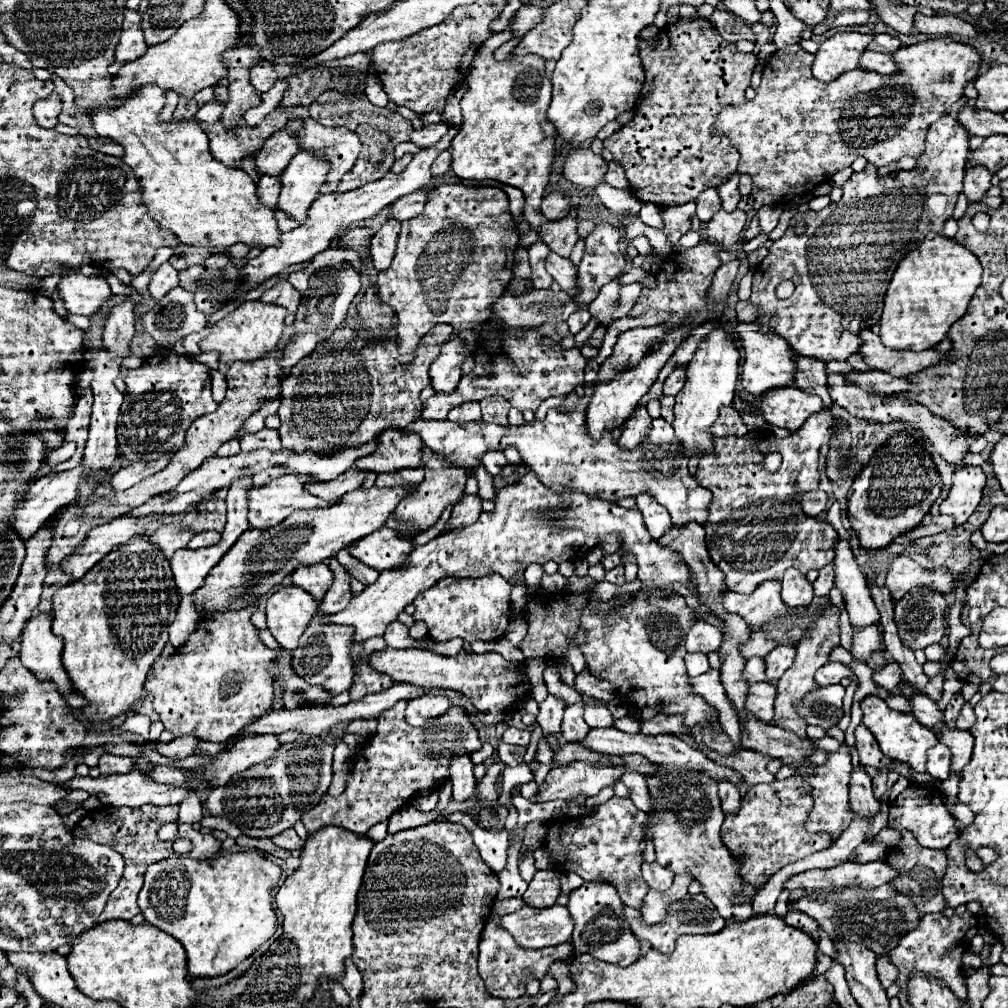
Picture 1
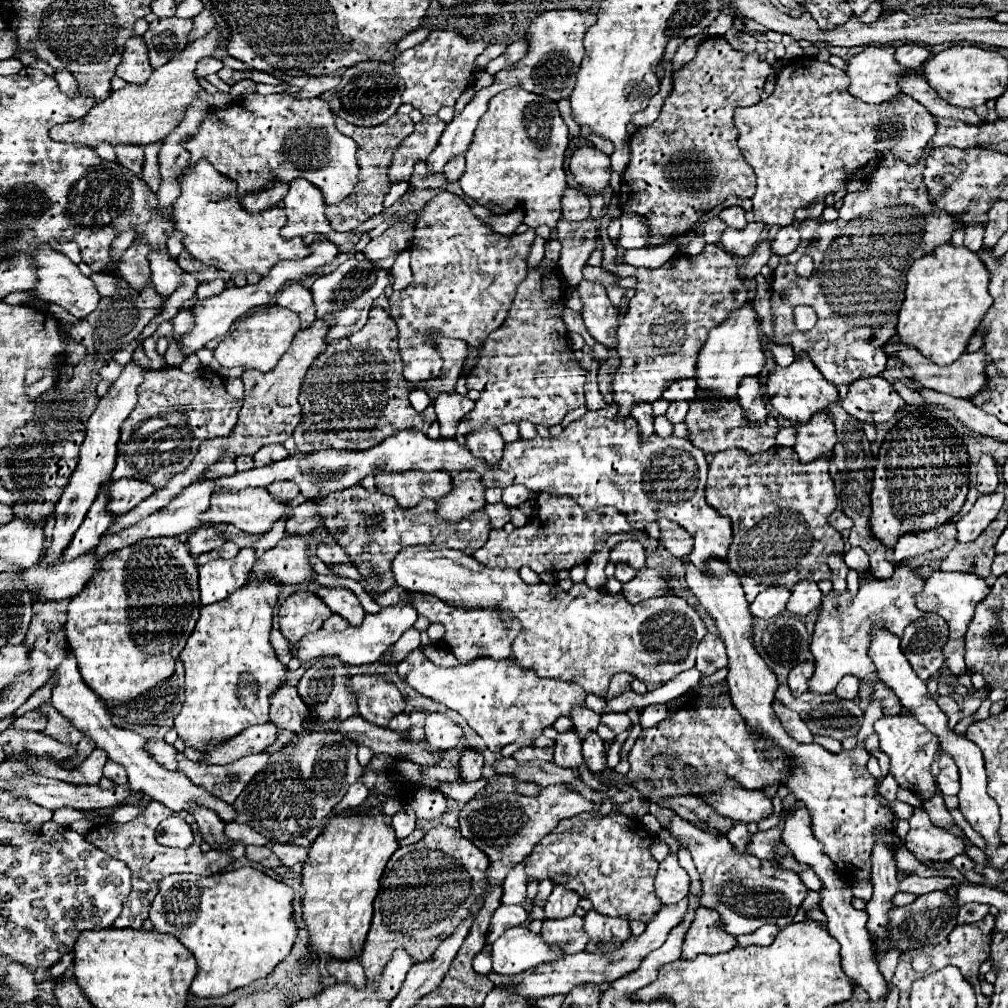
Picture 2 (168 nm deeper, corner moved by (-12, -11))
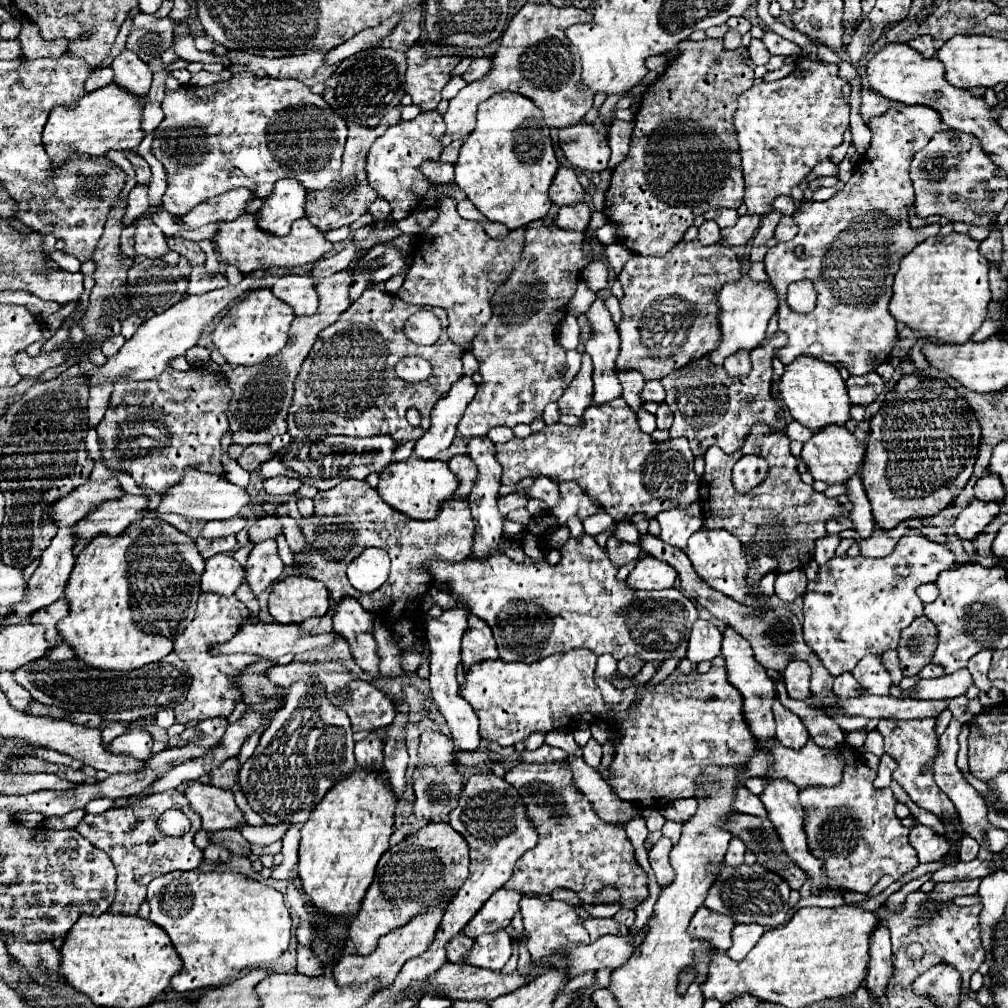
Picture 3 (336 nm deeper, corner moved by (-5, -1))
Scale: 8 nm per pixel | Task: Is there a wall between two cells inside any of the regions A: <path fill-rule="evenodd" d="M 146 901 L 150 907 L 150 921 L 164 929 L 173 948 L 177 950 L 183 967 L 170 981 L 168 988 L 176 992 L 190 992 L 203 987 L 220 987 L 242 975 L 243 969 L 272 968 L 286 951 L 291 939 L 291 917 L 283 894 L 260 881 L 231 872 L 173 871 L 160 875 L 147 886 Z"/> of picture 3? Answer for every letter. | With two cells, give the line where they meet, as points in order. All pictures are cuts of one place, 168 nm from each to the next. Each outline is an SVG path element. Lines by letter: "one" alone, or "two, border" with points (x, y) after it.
A: one

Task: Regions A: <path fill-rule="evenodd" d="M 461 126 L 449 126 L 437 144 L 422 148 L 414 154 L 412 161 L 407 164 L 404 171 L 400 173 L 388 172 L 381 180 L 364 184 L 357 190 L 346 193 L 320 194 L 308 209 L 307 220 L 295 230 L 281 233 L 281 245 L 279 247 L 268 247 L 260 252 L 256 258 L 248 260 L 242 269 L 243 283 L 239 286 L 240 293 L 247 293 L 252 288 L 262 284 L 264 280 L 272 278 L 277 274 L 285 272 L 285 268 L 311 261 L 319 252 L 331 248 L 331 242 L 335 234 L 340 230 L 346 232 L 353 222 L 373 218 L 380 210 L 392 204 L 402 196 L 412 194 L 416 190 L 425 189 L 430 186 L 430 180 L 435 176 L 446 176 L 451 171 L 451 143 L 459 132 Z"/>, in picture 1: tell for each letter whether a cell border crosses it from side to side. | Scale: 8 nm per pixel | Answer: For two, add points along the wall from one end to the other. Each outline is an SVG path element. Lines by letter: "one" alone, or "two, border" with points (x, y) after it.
A: two, border (449, 149), (444, 149), (430, 165), (432, 177)

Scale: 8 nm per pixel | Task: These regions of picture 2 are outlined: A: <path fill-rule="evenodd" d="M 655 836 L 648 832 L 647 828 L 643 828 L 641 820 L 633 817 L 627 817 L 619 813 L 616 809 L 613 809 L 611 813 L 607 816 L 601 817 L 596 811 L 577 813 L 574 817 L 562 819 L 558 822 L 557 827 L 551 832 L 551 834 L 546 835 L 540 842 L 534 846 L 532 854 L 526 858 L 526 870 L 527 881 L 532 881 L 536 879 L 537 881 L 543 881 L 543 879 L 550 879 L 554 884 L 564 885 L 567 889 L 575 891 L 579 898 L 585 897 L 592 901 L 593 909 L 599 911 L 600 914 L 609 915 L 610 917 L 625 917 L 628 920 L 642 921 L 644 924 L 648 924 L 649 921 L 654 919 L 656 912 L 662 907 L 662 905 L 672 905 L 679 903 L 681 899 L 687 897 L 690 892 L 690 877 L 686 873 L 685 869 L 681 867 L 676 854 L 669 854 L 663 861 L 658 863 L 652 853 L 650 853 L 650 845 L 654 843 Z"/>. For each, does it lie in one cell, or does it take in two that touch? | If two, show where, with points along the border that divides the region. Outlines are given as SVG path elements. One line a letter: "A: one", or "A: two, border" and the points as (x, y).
A: two, border (659, 863), (652, 884), (655, 895), (662, 904)

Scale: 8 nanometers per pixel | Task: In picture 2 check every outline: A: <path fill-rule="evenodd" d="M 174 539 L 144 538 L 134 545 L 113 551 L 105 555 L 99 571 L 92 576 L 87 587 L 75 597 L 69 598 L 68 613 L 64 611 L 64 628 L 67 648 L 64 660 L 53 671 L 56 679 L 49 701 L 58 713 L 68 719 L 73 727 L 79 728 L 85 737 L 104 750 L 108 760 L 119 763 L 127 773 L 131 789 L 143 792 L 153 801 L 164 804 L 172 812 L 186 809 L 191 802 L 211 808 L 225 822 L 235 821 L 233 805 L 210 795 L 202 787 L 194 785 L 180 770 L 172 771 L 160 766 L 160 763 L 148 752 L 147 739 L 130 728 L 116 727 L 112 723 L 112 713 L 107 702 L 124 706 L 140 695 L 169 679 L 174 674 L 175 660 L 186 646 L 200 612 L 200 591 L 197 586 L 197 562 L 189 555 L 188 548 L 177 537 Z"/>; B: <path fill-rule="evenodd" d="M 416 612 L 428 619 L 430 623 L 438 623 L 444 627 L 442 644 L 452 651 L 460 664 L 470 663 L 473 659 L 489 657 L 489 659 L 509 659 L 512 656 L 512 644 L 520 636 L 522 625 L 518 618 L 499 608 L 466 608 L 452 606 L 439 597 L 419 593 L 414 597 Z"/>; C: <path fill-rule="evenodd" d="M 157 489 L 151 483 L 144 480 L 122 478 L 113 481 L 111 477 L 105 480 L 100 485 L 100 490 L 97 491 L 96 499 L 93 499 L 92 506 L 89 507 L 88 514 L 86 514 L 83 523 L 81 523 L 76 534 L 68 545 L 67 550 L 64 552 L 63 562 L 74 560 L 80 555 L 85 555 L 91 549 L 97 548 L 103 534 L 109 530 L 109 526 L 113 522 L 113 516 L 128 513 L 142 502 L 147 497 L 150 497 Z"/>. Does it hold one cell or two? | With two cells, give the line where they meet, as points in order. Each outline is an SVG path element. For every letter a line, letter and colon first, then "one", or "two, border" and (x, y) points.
A: two, border (69, 647), (69, 650), (75, 657), (79, 675), (105, 703)
B: one
C: two, border (113, 481), (110, 484), (108, 494), (110, 500), (107, 503), (108, 510), (113, 515)

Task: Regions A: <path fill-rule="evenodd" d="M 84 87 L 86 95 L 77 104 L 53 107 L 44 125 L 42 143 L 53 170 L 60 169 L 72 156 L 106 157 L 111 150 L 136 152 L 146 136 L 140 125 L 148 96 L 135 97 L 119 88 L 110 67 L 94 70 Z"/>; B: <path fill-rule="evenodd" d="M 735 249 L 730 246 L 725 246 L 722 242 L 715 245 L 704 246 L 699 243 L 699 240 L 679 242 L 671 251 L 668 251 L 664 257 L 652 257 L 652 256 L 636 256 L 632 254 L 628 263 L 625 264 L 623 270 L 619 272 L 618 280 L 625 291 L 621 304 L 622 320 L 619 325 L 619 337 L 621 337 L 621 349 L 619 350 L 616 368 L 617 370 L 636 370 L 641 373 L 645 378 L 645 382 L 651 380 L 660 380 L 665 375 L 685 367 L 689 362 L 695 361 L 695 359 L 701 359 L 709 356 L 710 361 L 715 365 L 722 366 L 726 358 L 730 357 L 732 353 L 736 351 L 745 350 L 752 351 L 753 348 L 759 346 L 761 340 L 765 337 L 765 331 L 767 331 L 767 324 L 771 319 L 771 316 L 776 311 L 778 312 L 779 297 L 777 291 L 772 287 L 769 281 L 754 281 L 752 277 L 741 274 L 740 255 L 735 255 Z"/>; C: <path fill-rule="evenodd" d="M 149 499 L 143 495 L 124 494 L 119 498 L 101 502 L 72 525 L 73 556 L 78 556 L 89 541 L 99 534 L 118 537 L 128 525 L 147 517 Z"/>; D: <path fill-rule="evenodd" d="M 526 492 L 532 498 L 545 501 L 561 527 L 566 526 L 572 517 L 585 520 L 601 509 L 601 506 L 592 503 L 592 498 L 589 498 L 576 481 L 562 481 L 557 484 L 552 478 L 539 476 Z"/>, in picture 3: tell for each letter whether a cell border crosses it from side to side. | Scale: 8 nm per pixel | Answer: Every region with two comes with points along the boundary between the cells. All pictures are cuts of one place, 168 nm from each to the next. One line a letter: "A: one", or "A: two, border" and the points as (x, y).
A: two, border (113, 82), (99, 88), (86, 93)
B: two, border (742, 276), (737, 280), (725, 282), (717, 293), (720, 342), (708, 355)
C: one
D: two, border (558, 484), (559, 502), (550, 510)

